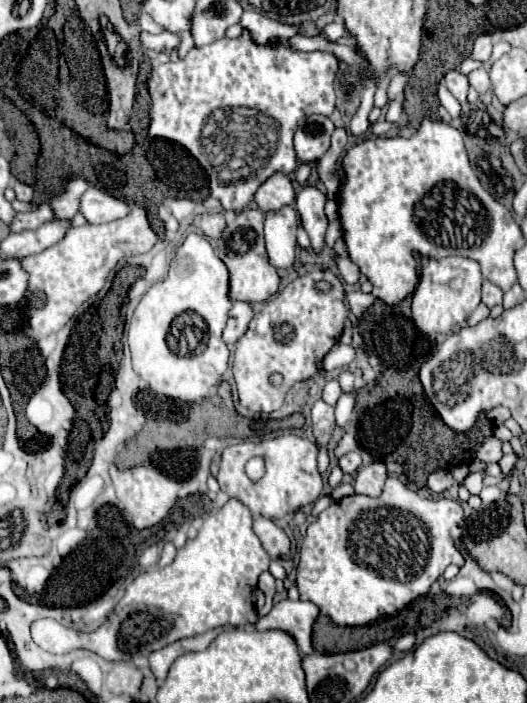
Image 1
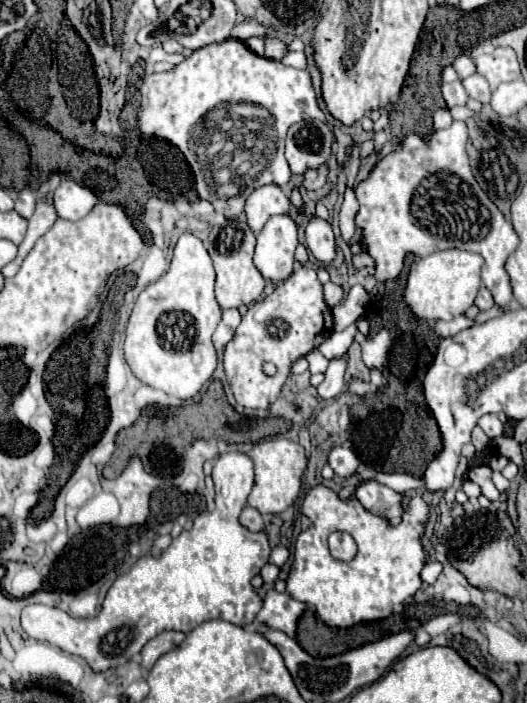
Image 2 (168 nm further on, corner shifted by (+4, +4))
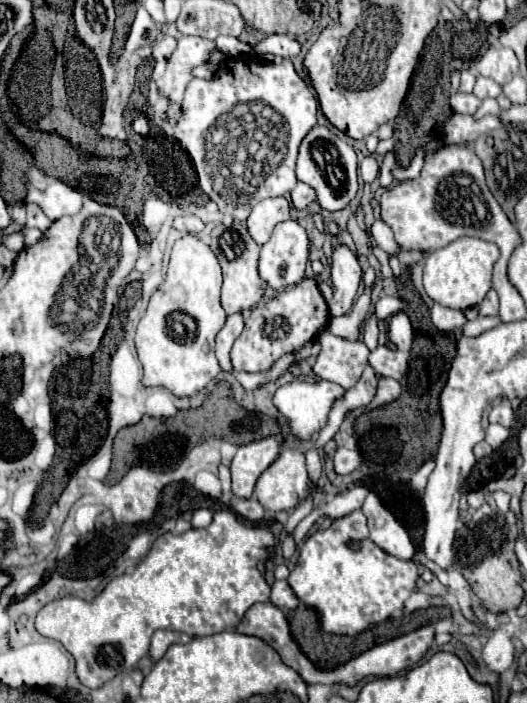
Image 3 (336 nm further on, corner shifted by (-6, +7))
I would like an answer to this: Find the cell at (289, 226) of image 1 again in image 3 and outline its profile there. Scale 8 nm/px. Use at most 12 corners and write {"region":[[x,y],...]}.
{"region":[[283,221],[263,245],[259,277],[271,289],[305,277],[309,239]]}

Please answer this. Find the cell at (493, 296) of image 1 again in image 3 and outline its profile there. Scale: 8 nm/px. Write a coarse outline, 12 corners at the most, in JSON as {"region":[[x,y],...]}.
{"region":[[495,289],[487,293],[479,309],[479,315],[497,315],[499,299]]}

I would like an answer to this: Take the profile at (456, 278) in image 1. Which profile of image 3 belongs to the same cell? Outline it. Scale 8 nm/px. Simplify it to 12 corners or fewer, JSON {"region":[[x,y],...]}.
{"region":[[459,237],[427,257],[425,291],[461,311],[491,289],[499,247]]}

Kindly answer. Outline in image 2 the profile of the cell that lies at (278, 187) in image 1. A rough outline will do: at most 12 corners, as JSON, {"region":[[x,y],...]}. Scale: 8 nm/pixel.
{"region":[[277,184],[253,190],[245,204],[257,234],[269,216],[287,214],[289,198]]}

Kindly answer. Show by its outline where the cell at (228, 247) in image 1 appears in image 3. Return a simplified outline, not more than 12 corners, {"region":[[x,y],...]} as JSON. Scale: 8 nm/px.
{"region":[[245,221],[211,231],[223,271],[221,307],[251,309],[267,283]]}

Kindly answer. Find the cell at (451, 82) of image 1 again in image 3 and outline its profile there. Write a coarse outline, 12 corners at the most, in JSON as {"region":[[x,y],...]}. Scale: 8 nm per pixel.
{"region":[[471,93],[451,95],[451,107],[461,115],[475,115],[481,101]]}

